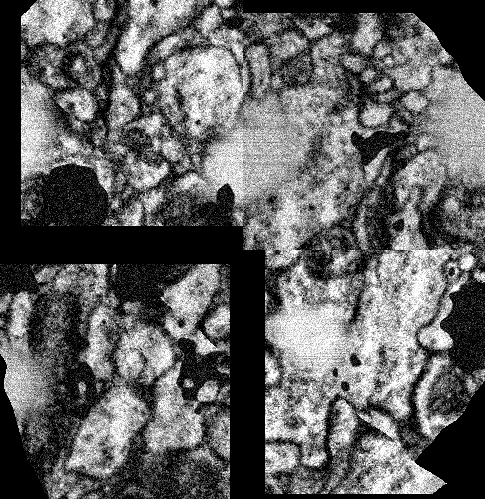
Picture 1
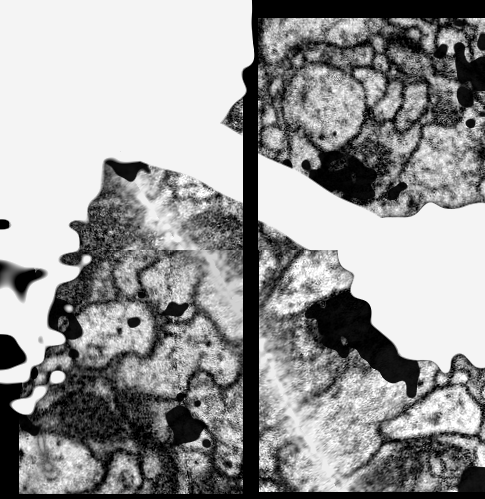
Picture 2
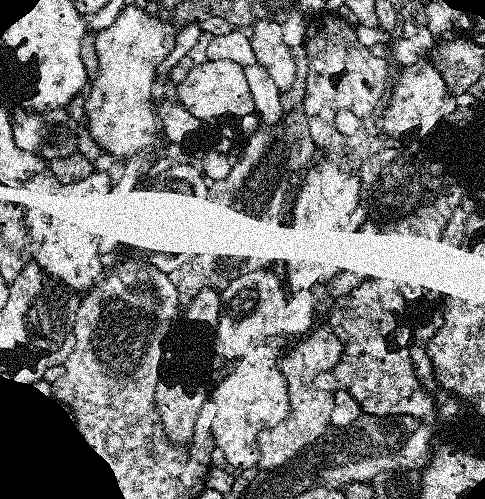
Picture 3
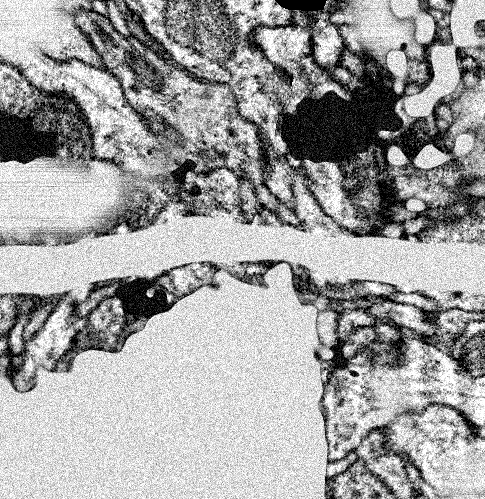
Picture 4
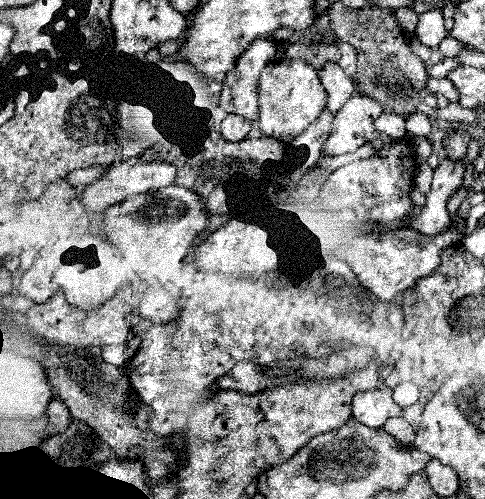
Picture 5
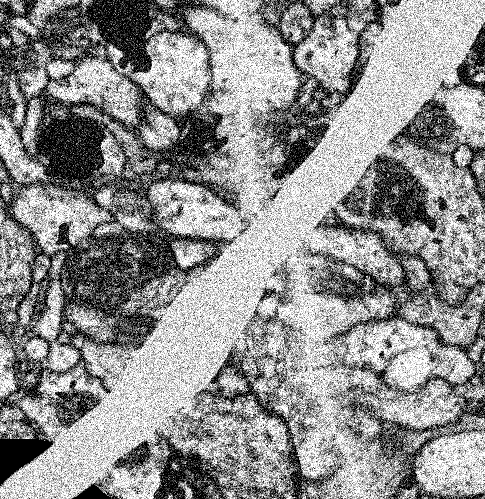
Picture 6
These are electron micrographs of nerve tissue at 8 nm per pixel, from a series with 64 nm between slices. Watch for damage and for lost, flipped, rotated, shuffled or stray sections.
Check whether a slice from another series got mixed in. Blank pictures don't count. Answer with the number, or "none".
4

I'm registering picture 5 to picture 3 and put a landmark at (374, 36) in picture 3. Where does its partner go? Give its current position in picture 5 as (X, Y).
(433, 194)

